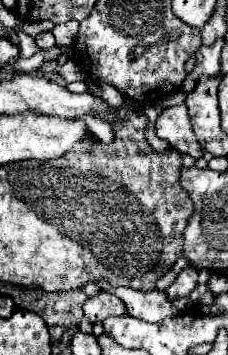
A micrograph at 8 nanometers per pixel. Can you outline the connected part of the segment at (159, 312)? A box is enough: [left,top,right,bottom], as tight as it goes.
[98,278,178,322]

